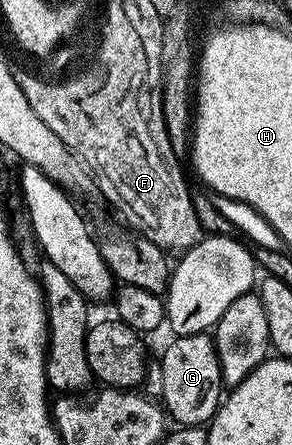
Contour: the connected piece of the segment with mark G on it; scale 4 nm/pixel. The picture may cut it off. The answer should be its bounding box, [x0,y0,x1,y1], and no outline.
[161,333,225,427]

